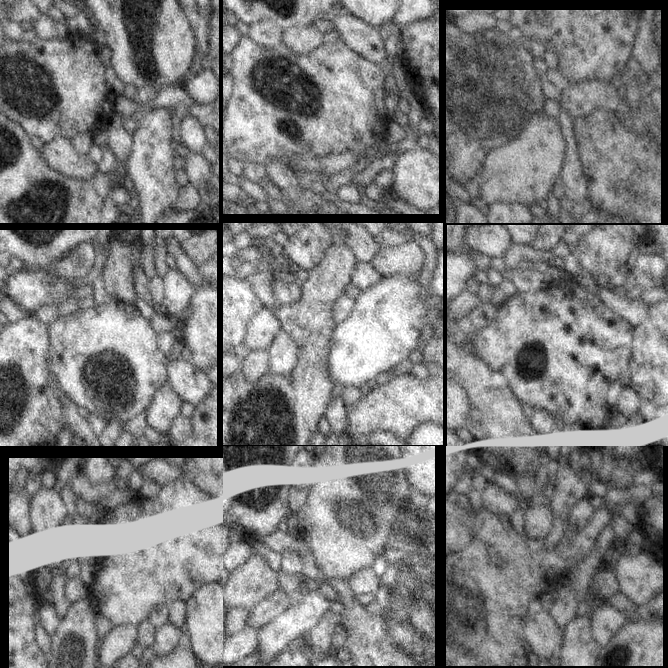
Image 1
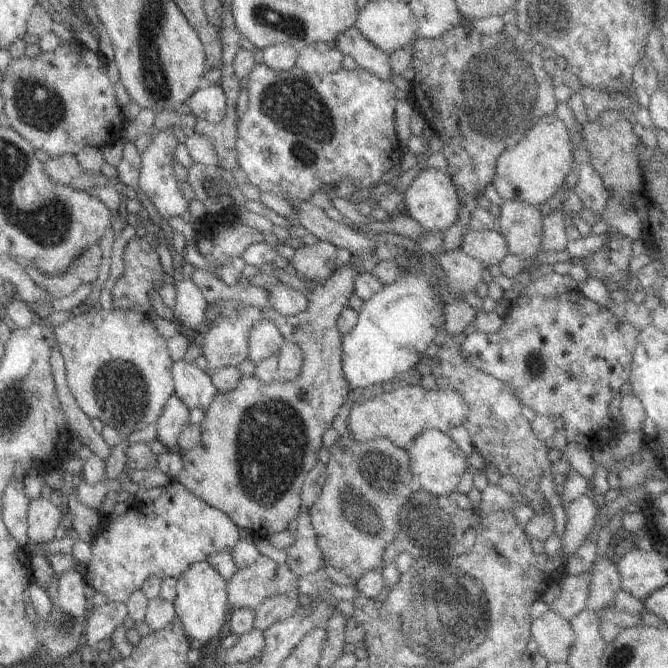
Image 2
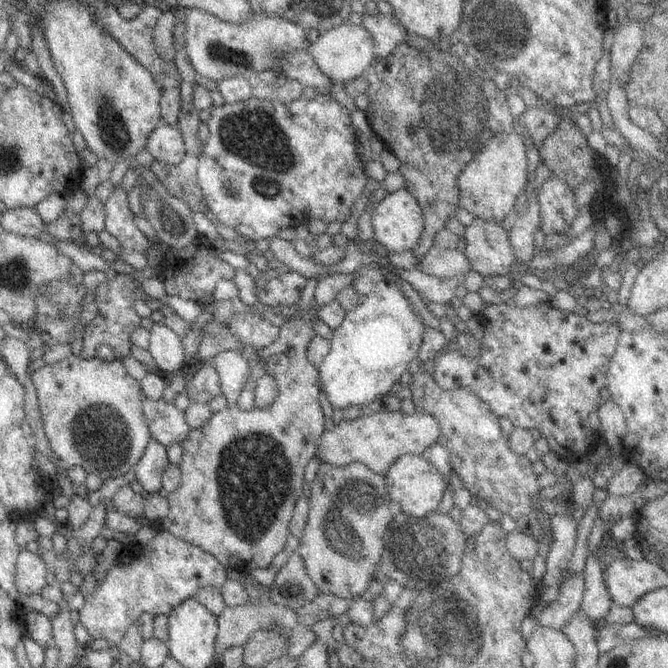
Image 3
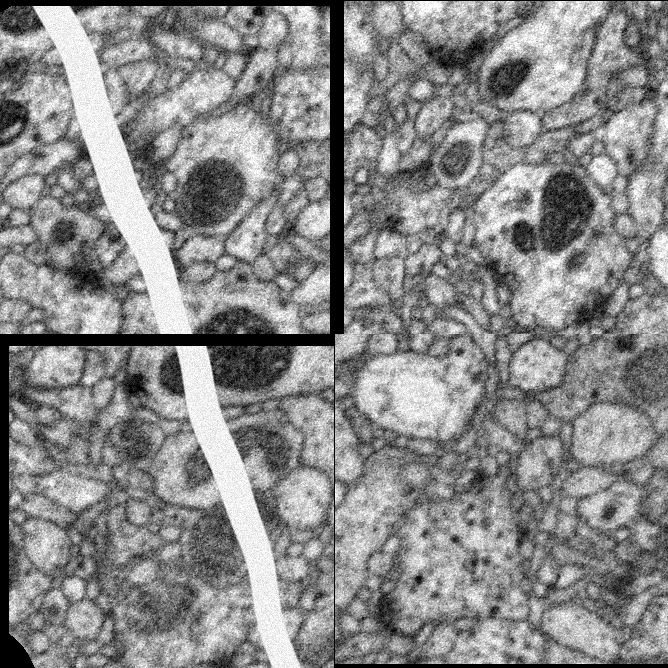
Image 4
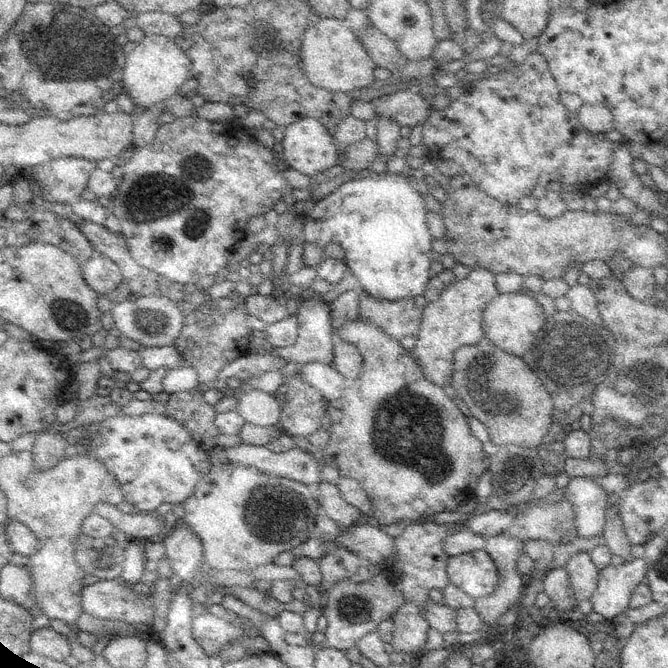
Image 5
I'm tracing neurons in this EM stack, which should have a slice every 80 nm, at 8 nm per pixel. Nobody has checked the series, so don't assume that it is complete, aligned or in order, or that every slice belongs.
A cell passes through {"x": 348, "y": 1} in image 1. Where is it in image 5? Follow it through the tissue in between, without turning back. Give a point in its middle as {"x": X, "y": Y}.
{"x": 154, "y": 71}

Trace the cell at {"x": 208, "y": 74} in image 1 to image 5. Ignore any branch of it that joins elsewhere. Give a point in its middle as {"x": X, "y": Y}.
{"x": 103, "y": 277}

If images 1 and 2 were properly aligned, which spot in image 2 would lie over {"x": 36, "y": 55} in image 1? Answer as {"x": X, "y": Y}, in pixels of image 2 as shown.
{"x": 43, "y": 68}

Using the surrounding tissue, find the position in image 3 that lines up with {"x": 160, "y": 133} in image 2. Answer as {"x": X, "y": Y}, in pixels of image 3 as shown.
{"x": 118, "y": 175}

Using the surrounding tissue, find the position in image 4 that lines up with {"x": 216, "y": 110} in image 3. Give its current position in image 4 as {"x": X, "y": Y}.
{"x": 574, "y": 157}

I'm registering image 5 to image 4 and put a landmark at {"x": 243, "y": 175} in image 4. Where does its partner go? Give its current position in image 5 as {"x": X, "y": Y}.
{"x": 244, "y": 494}

